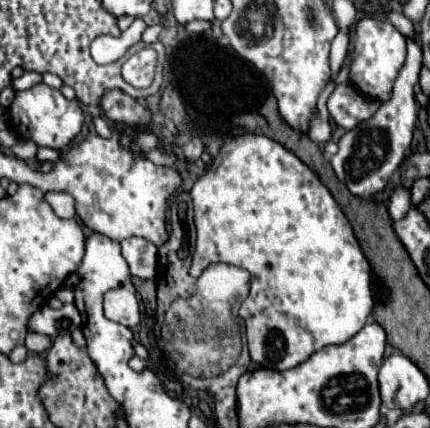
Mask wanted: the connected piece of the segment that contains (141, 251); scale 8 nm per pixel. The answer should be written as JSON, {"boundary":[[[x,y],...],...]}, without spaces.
{"boundary":[[[128,238],[122,240],[120,244],[122,244],[122,256],[128,262],[132,276],[152,280],[156,276],[154,244],[150,244],[144,238]]]}

